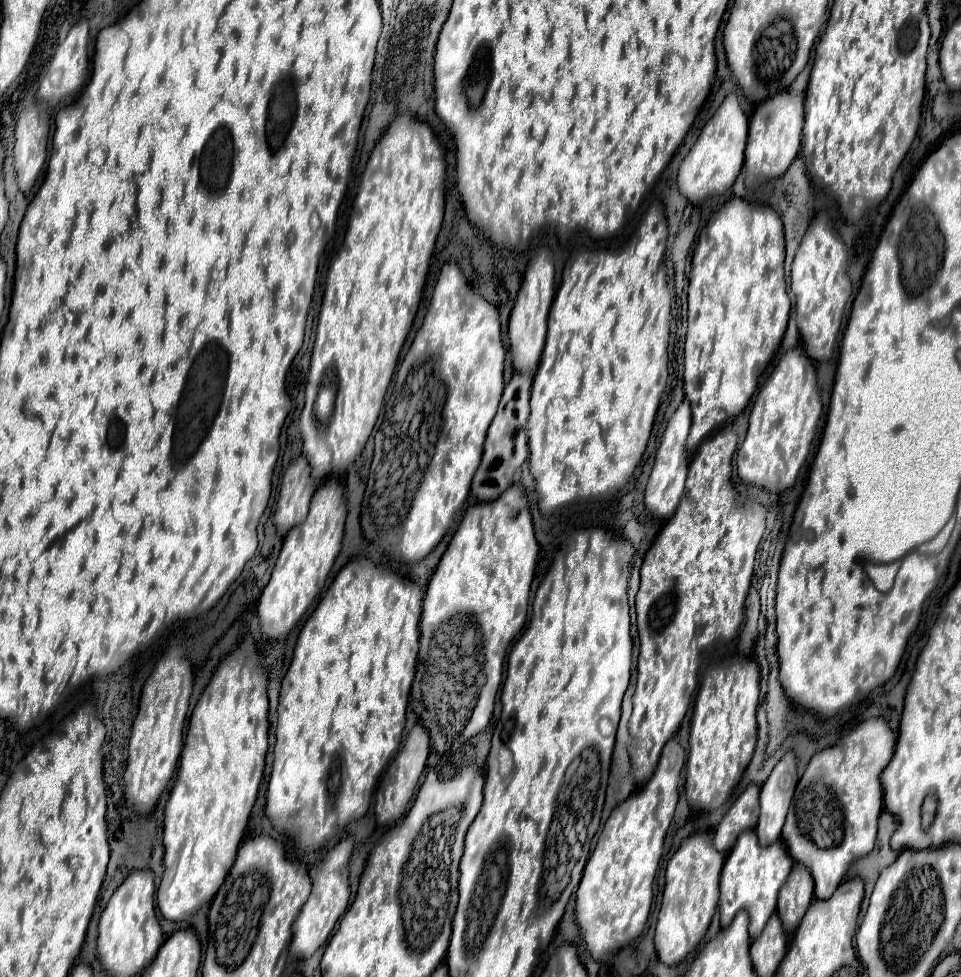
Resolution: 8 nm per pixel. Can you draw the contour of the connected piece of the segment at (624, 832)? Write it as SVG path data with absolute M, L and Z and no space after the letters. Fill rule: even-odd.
M673 737L667 741L649 783L613 809L599 835L597 847L585 865L583 879L575 893L575 921L583 931L587 951L595 961L601 961L607 953L629 945L645 929L653 903L653 879L661 861L665 833L671 825L679 799L677 785L683 763L685 751L677 743L677 737Z

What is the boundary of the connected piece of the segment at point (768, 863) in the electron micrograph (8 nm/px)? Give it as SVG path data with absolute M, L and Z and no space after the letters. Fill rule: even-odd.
M743 831L733 851L729 851L721 871L721 897L719 897L721 927L729 927L737 911L743 909L749 913L749 937L755 939L757 935L761 935L765 923L775 913L779 887L785 883L791 867L793 859L789 857L781 841L771 843L769 847L761 847L755 831Z

